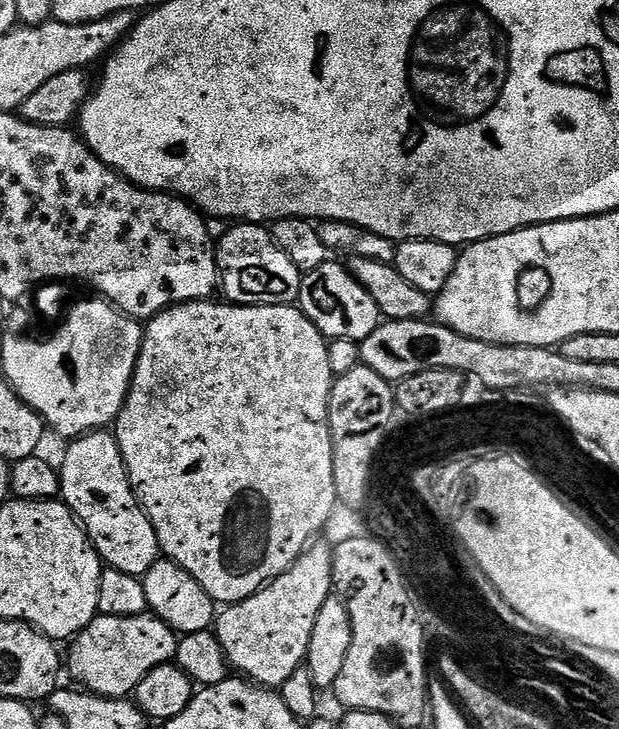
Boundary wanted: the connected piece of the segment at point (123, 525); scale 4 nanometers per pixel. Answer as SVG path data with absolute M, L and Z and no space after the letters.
M97 430L75 437L69 444L64 461L58 464L60 496L84 527L104 564L142 578L162 553L154 526L136 501L115 435Z

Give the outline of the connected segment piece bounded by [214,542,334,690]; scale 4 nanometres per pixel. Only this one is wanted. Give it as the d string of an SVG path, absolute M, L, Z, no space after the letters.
M313 543L278 578L237 604L229 604L217 615L214 631L224 657L241 677L261 688L278 690L308 659L310 633L318 610L334 592L332 583L333 545Z

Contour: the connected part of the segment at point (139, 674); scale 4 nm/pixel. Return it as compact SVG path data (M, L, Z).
M97 614L71 641L72 649L66 652L66 672L91 695L128 698L150 670L175 661L177 643L176 631L151 614L130 618Z

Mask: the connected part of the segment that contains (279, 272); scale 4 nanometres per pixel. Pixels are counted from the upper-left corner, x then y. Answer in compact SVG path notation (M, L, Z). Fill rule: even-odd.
M237 223L215 245L216 270L219 283L229 301L234 304L290 304L299 298L302 273L282 250L272 241L272 233L267 227Z

